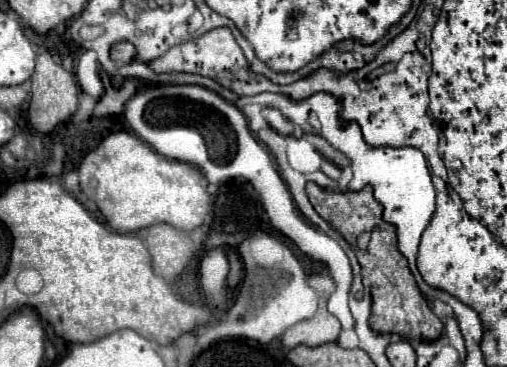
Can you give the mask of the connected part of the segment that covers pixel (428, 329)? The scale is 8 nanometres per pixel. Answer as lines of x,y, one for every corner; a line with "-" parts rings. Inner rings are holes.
307,184
309,202
315,206
315,212
329,222
355,250
361,264
363,284
371,286
371,330
379,334
399,334
405,340
425,340
435,342
443,332
443,322
431,312
427,300
419,292
413,274
407,268
407,258
397,250
395,226
383,220
383,206
373,198
373,188
365,186
359,192
331,192
323,190
317,184
-
367,232
371,236
365,250
357,246
357,238

